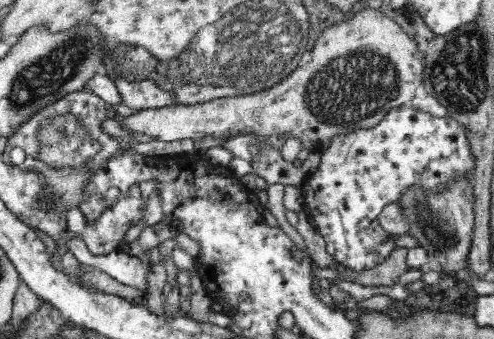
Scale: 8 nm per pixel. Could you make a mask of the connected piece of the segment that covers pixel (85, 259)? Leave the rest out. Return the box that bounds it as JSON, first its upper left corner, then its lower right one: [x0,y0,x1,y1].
[67,238,151,289]

